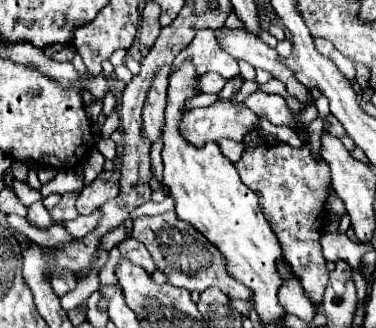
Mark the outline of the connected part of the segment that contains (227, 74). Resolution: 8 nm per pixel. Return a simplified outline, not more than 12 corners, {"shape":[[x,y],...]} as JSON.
{"shape":[[215,29],[197,31],[175,57],[172,72],[191,59],[199,75],[239,75],[237,61],[221,47]]}

